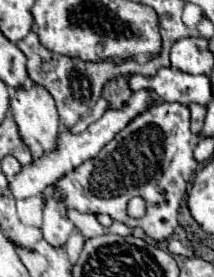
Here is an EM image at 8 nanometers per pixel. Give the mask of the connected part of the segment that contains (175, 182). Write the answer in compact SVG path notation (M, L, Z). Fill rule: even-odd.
M152 102L102 148L102 176L60 178L52 186L54 196L66 200L68 208L78 212L108 214L130 228L142 228L158 242L166 240L178 226L178 208L186 192L186 180L198 168L198 162L192 158L196 144L198 136L190 132L190 112L184 104ZM132 196L146 200L146 214L140 220L132 220L126 214L126 202Z

